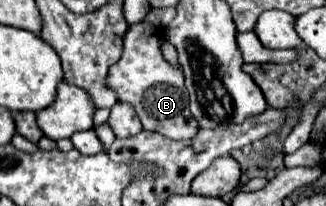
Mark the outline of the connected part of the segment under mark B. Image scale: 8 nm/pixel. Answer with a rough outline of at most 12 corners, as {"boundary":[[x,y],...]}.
{"boundary":[[129,26],[107,88],[145,130],[187,140],[199,126],[159,28]]}

